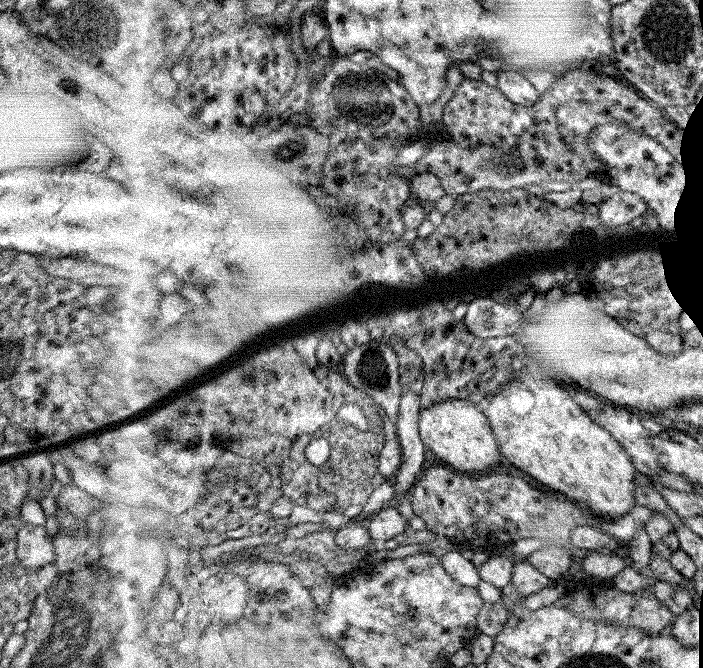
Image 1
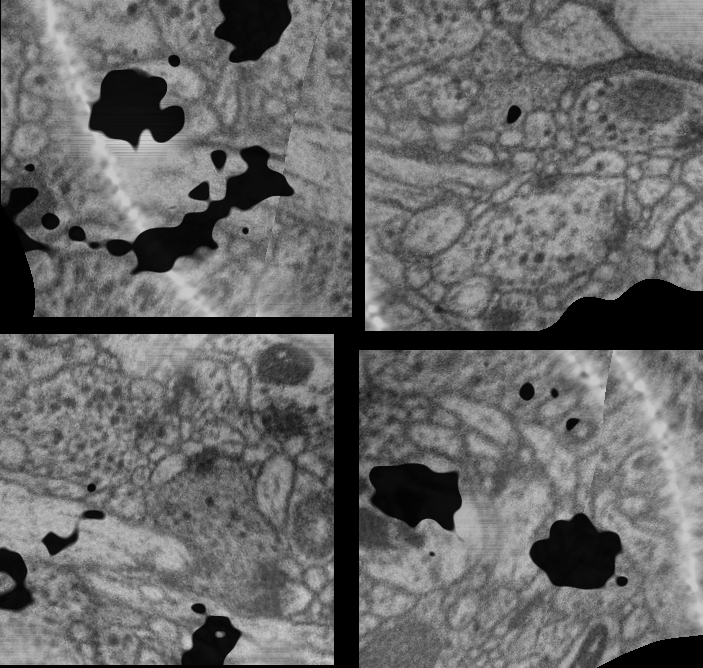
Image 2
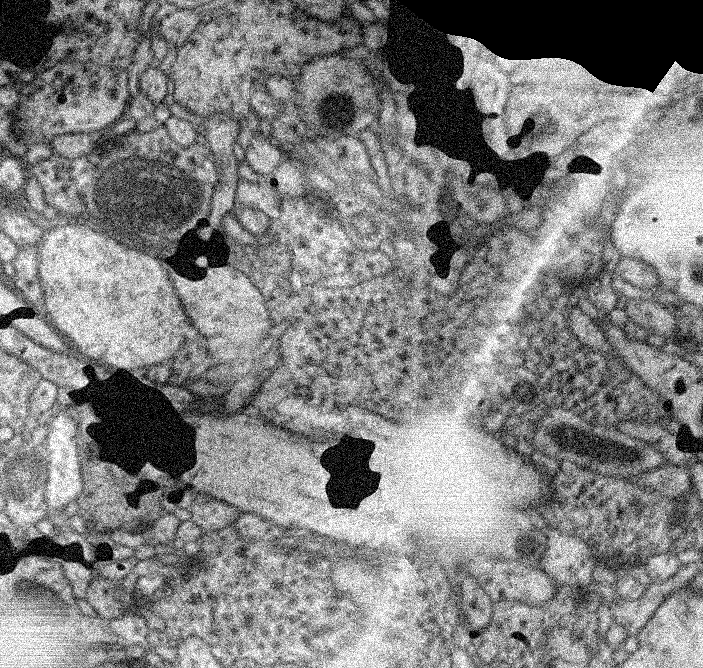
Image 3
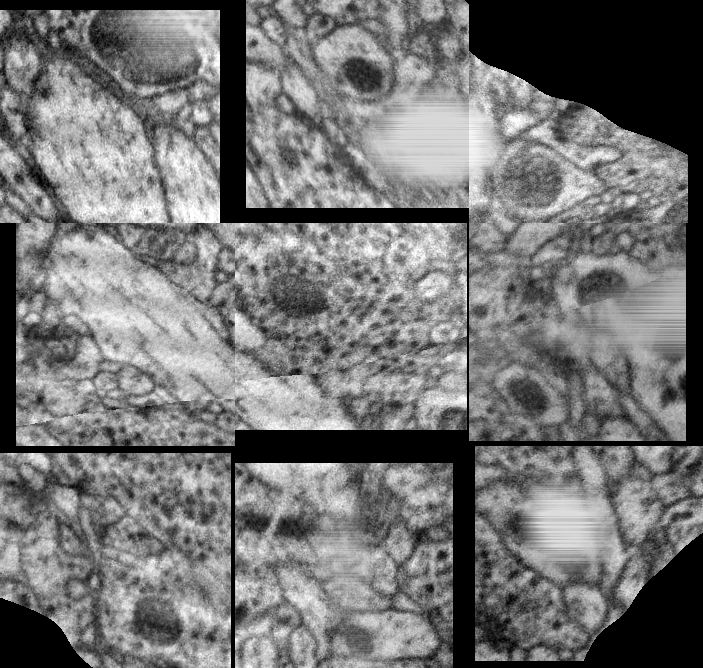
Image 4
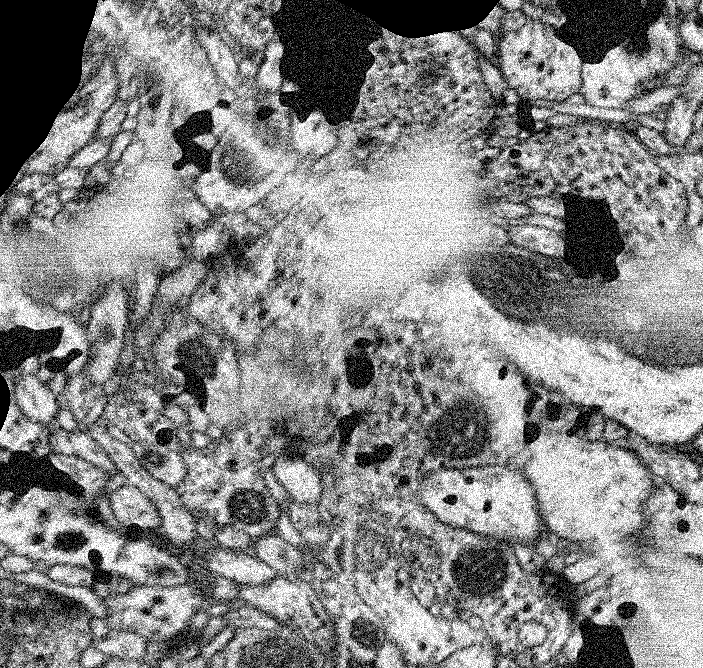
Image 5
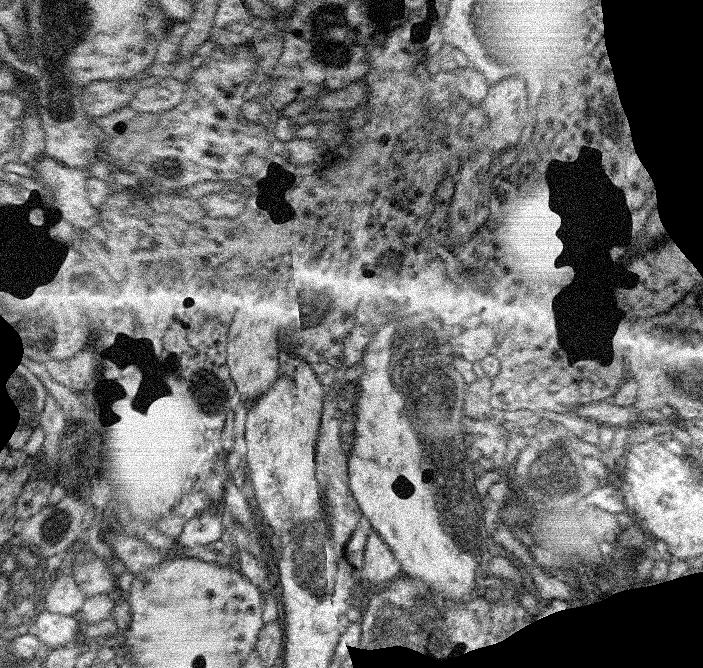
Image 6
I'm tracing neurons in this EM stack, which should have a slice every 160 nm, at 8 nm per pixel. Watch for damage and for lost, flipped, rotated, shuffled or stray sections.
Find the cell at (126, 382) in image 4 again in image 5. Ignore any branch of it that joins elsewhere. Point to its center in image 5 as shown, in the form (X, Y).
(529, 238)

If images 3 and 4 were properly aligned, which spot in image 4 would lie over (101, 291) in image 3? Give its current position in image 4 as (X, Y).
(75, 123)

